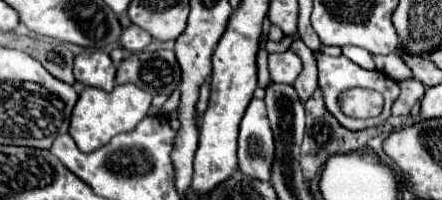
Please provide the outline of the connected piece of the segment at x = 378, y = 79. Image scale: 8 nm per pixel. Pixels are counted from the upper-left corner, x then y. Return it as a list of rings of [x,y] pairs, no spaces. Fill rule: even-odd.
[[[315,54],[315,60],[317,60],[317,70],[319,70],[319,88],[321,88],[321,92],[323,92],[325,108],[327,108],[327,110],[329,110],[329,112],[331,112],[331,114],[341,122],[341,126],[345,126],[345,128],[349,128],[349,130],[365,130],[365,128],[371,128],[371,126],[379,126],[381,122],[385,122],[385,120],[391,116],[391,104],[393,104],[395,98],[399,96],[399,86],[397,86],[397,82],[395,82],[391,76],[381,74],[381,72],[377,72],[377,70],[363,70],[361,66],[353,64],[353,62],[351,62],[349,58],[345,58],[345,56]],[[353,86],[371,88],[371,90],[377,90],[377,92],[381,92],[381,94],[385,96],[385,108],[383,108],[381,116],[377,116],[377,118],[369,118],[369,120],[351,120],[351,118],[347,118],[347,116],[339,110],[339,102],[337,102],[339,94],[341,94],[343,90],[353,88]]]

